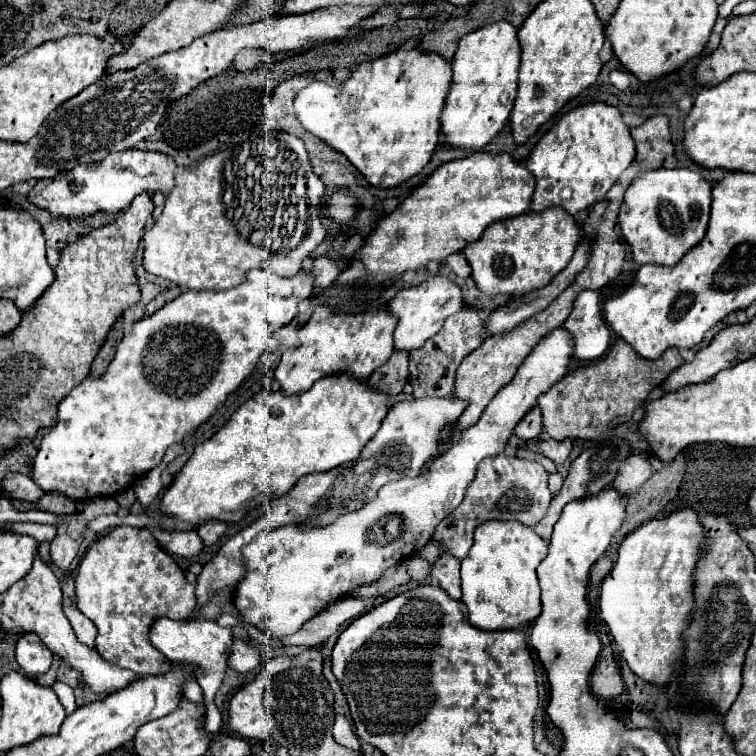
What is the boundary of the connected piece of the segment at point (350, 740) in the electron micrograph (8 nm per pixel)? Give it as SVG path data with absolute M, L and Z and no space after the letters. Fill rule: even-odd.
M342 715L336 717L334 737L336 737L336 741L338 741L340 745L344 745L344 747L350 747L350 749L358 749L358 747L360 747L360 741L358 741L358 737L356 737L354 731L352 731L350 721L348 721L346 717L342 717Z

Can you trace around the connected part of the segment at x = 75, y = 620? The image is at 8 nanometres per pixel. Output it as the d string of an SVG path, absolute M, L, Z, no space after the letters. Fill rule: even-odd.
M70 575L64 577L62 593L64 593L64 615L72 623L78 641L82 641L88 647L94 647L94 639L98 635L98 629L96 629L96 625L84 613L78 611L76 599L74 599L76 597L76 593L74 593L74 579Z

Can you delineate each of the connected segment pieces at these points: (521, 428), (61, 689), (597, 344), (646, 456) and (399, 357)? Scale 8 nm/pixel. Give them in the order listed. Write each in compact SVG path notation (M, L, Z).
M532 407L520 421L518 425L514 427L514 433L528 441L528 439L536 439L540 433L542 433L542 413L540 413L540 407Z
M56 681L56 683L52 685L52 689L54 689L56 695L60 697L60 703L64 705L66 713L70 715L70 713L76 709L76 701L74 701L74 691L72 691L72 687L66 685L64 681Z
M582 291L576 301L572 315L564 327L574 335L574 357L594 361L602 357L610 345L610 327L604 321L598 291Z
M648 451L628 457L628 461L620 467L616 481L612 483L620 493L634 493L650 475L652 475L652 455Z
M394 349L390 359L370 375L370 385L398 395L408 381L408 353Z

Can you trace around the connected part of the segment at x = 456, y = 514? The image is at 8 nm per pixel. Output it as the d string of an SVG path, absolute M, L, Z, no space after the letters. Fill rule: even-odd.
M504 453L486 457L478 465L476 477L466 489L464 501L436 527L434 539L442 541L448 553L458 559L464 559L468 549L472 547L472 533L480 523L488 519L512 519L534 527L546 515L550 499L552 495L548 491L548 471L540 463L518 457L506 457Z

